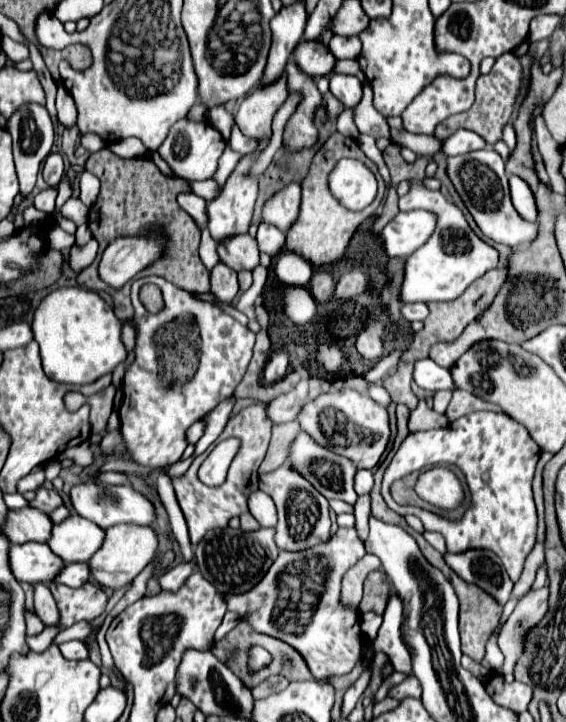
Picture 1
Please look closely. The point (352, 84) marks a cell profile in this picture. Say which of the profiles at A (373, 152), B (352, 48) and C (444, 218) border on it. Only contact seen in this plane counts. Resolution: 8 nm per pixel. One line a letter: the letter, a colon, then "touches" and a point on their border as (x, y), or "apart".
A: apart
B: apart
C: apart

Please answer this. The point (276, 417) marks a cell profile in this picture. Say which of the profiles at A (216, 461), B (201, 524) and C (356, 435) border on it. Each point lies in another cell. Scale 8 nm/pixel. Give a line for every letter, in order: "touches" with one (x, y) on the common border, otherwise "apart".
A: apart
B: touches (267, 415)
C: touches (300, 409)

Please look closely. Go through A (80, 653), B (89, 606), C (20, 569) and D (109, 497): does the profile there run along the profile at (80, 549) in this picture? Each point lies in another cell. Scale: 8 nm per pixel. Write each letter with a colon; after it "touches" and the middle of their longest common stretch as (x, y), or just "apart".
A: apart
B: apart
C: touches (54, 553)
D: touches (90, 521)

